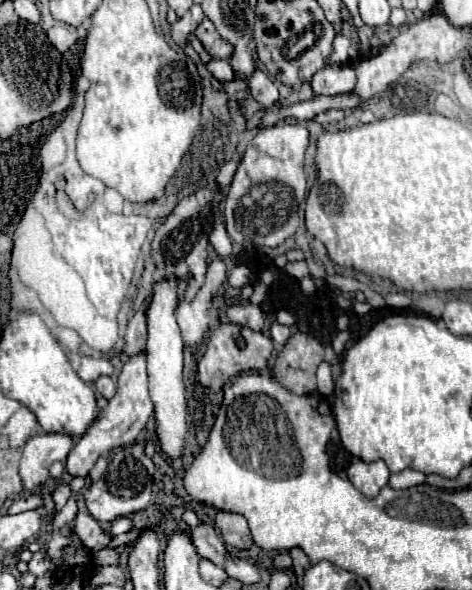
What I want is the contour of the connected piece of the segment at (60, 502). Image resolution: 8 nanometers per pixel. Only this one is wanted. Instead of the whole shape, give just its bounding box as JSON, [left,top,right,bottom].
[51,484,71,512]

